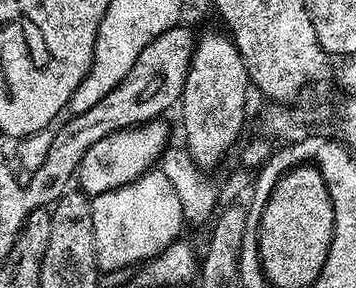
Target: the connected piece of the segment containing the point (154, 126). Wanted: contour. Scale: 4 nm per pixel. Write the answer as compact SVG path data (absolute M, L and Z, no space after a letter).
M163 118L152 119L138 127L127 127L102 137L95 145L90 145L76 169L75 178L80 179L79 190L87 196L101 195L129 183L139 175L153 170L159 164L165 147L169 146L168 127Z

